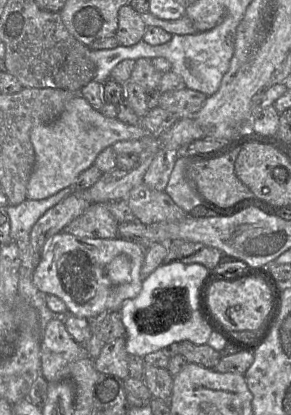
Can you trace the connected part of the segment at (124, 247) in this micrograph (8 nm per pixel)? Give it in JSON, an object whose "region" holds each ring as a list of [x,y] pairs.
{"region":[[[65,231],[55,234],[45,244],[40,262],[33,272],[33,283],[40,291],[59,297],[66,304],[69,314],[92,320],[98,315],[119,310],[125,301],[125,297],[120,301],[118,301],[119,298],[114,297],[114,286],[106,274],[107,265],[118,254],[125,254],[130,258],[132,267],[137,268],[137,272],[139,272],[140,288],[142,288],[141,268],[145,250],[141,246],[122,238],[103,239],[77,237]]]}

